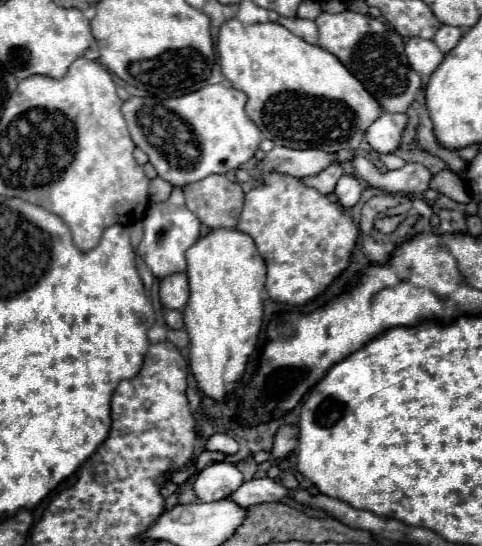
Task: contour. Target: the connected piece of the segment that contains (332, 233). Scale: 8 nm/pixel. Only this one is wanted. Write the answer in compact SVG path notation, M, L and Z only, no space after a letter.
M266 173L262 175L262 185L246 193L246 203L240 213L238 229L246 231L254 239L258 253L266 261L268 295L278 303L290 305L304 305L306 301L322 293L334 281L334 277L338 277L348 267L350 253L358 237L356 223L350 219L350 215L340 203L330 201L320 191L304 185L300 179L286 173Z

